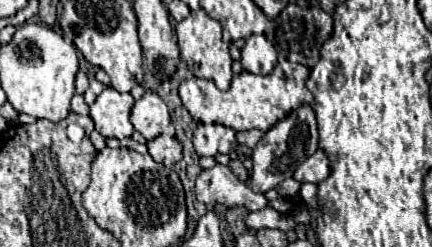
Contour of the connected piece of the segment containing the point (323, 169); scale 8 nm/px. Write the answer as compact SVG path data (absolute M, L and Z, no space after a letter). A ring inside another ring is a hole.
M316 150L316 154L312 154L308 160L304 160L296 172L294 172L294 180L298 182L314 182L320 184L322 180L326 180L326 176L330 174L330 160L322 150Z

